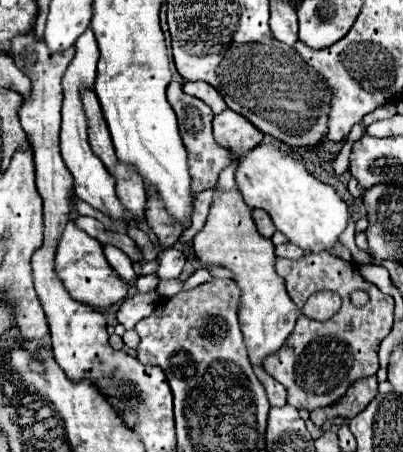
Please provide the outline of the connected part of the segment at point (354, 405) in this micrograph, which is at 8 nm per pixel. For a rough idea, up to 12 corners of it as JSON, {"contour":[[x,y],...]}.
{"contour":[[376,376],[360,378],[328,408],[310,412],[322,426],[334,418],[354,418],[376,396]]}

